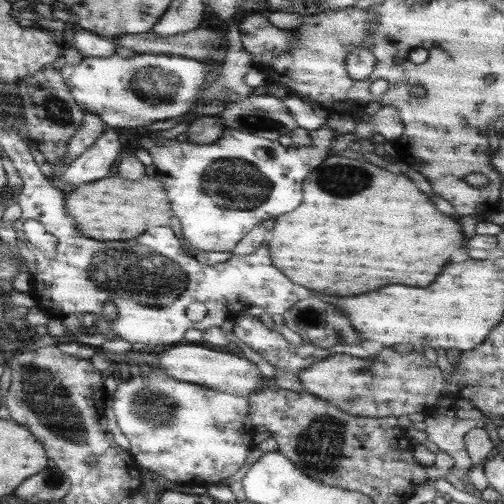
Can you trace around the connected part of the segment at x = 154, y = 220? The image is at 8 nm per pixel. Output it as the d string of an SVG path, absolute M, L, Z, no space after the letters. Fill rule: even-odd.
M109 176L90 183L77 185L69 194L62 194L65 212L73 220L75 230L93 240L128 241L149 226L167 226L173 216L169 202L157 180L125 180Z

